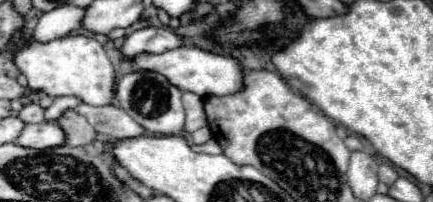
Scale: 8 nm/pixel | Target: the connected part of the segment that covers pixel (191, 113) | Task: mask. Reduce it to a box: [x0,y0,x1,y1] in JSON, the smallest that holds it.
[182,93,208,133]

